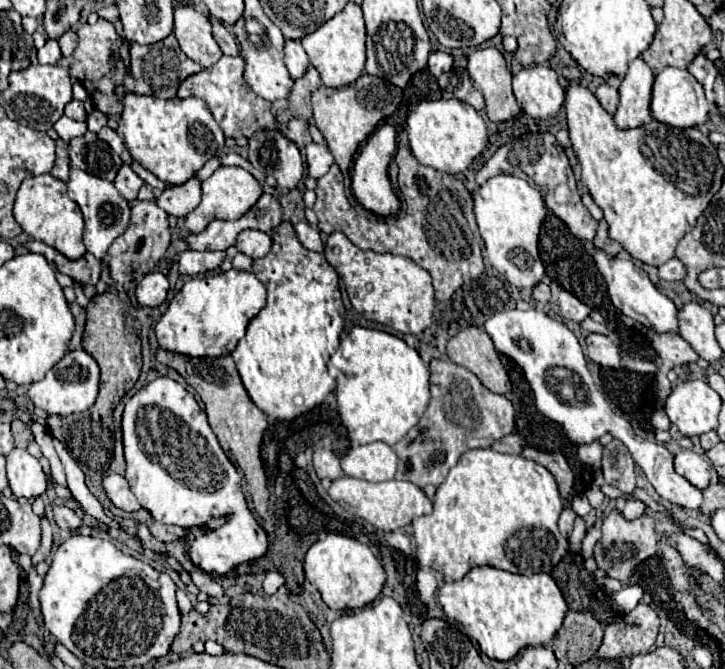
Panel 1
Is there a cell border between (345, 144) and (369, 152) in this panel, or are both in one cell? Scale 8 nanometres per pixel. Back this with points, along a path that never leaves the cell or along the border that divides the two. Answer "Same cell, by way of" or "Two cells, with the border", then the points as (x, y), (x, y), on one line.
Two cells, with the border (362, 206), (361, 203), (358, 203), (351, 190), (353, 160), (355, 160), (361, 144), (366, 142), (366, 139), (381, 123)

